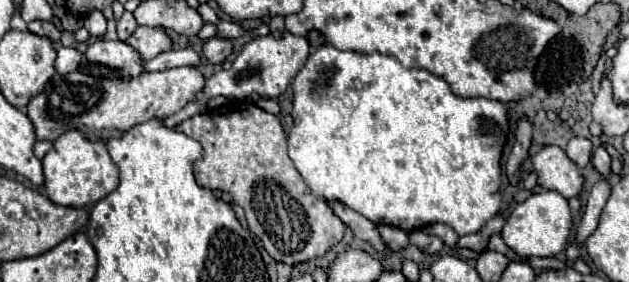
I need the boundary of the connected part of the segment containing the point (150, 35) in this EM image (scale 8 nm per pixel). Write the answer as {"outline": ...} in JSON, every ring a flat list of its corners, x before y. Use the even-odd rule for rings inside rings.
{"outline":[[138,26,136,32,124,42,134,50,138,50,142,60,150,60,160,52,170,50,170,44,172,44,170,36,162,28,150,28,150,26]]}

